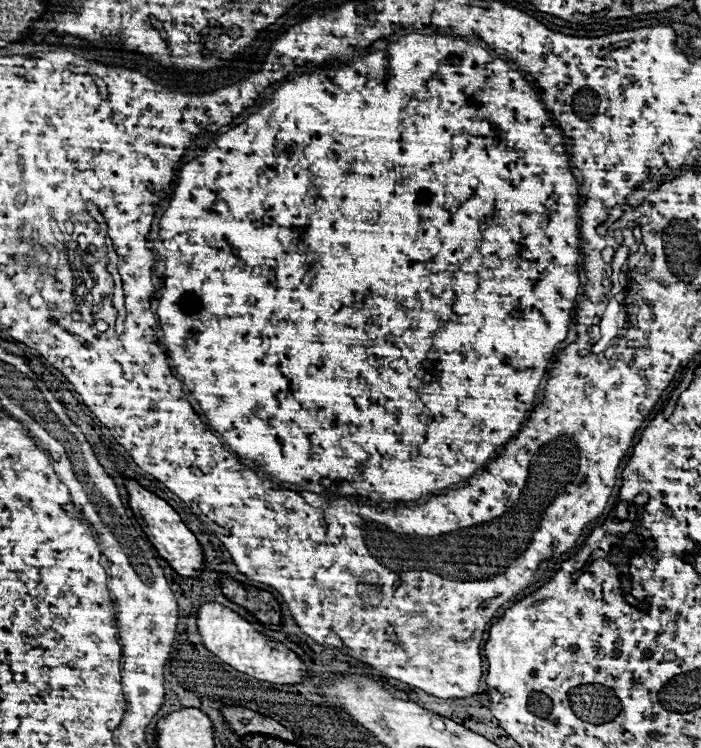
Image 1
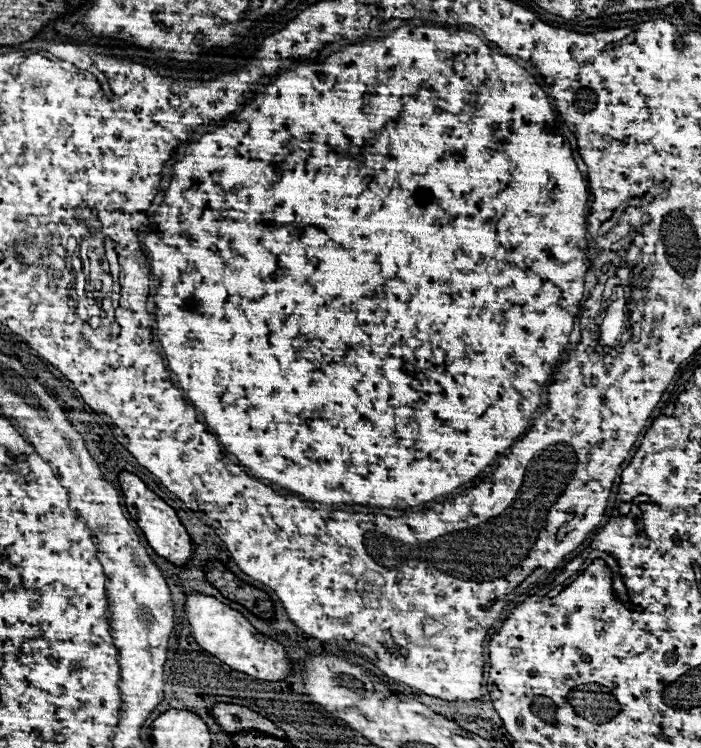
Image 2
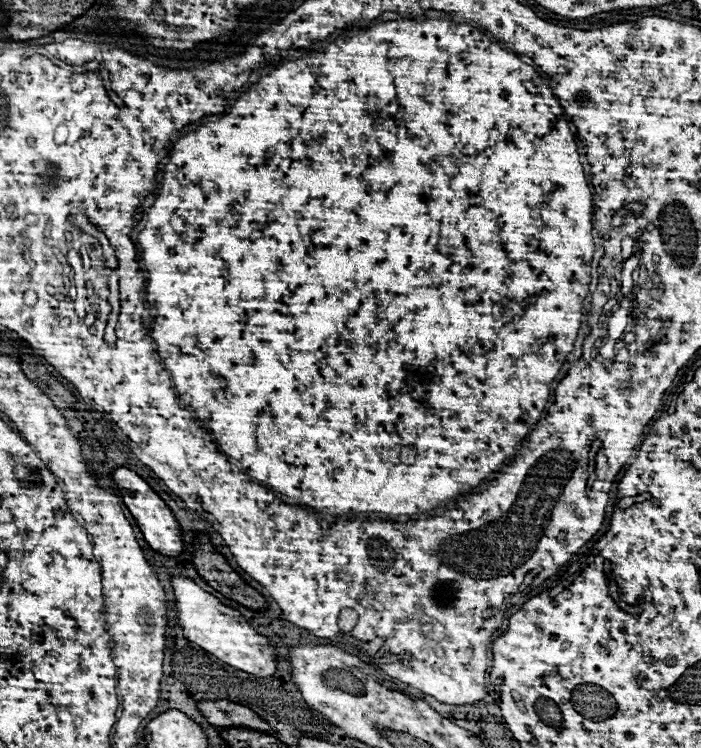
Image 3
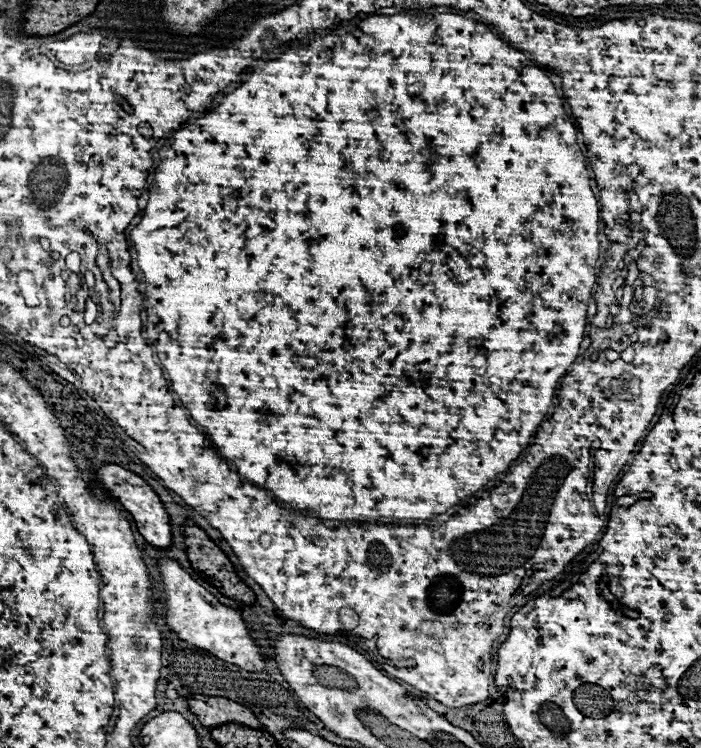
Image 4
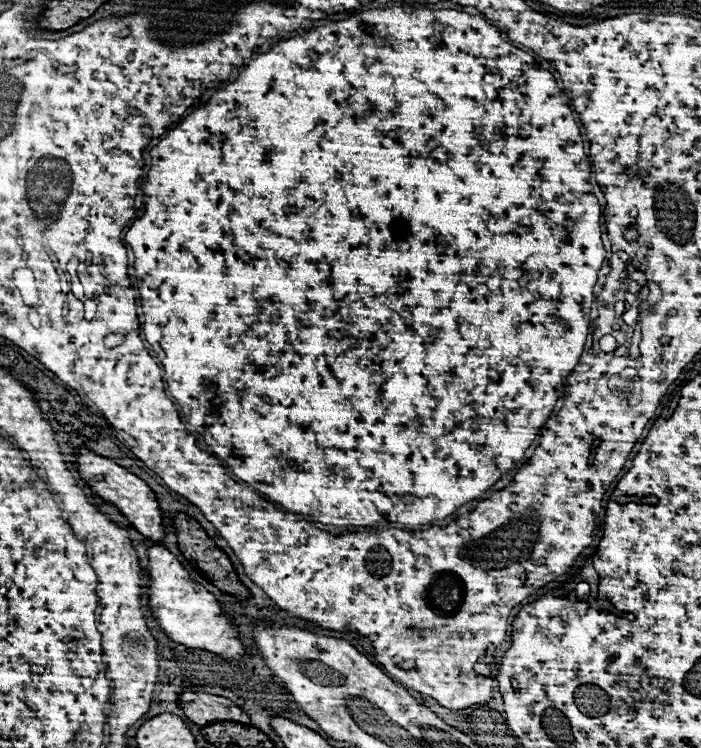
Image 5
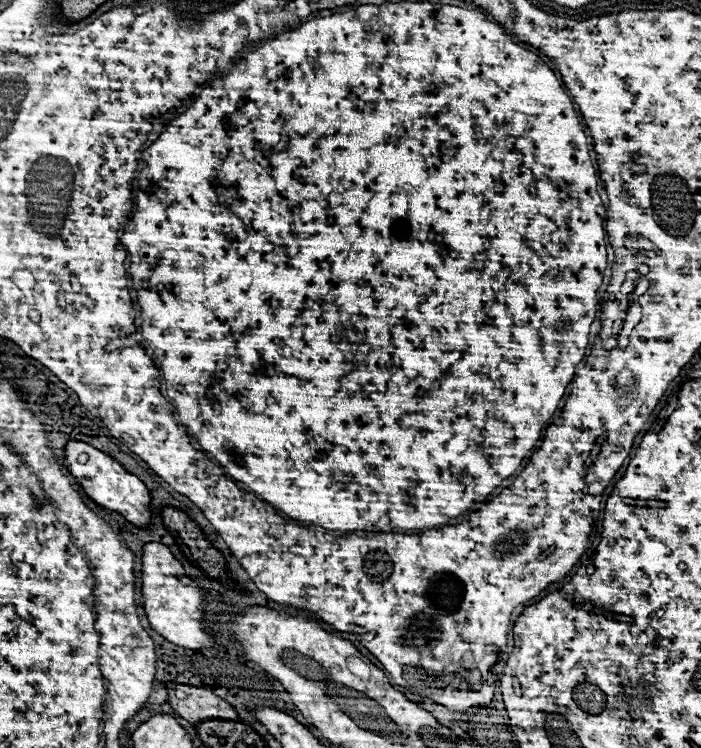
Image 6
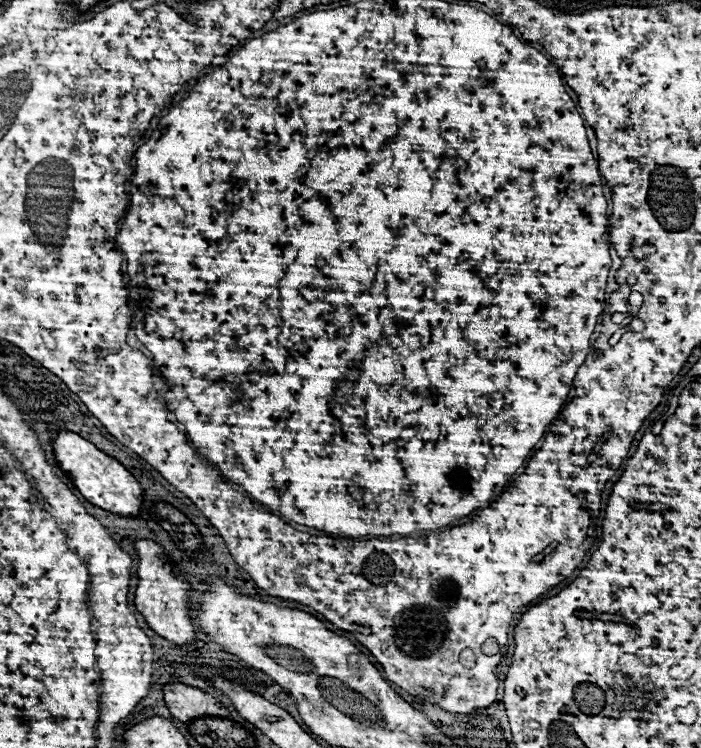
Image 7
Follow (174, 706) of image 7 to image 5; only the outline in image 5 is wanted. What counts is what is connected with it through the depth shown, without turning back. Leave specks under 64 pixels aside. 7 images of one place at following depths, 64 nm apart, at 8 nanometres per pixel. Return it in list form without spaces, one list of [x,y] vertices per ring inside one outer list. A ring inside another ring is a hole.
[[[184,690],[180,694],[178,706],[186,714],[188,720],[194,724],[212,724],[220,720],[232,720],[240,724],[250,724],[250,718],[228,698],[208,694],[208,692],[194,692],[194,690]]]

